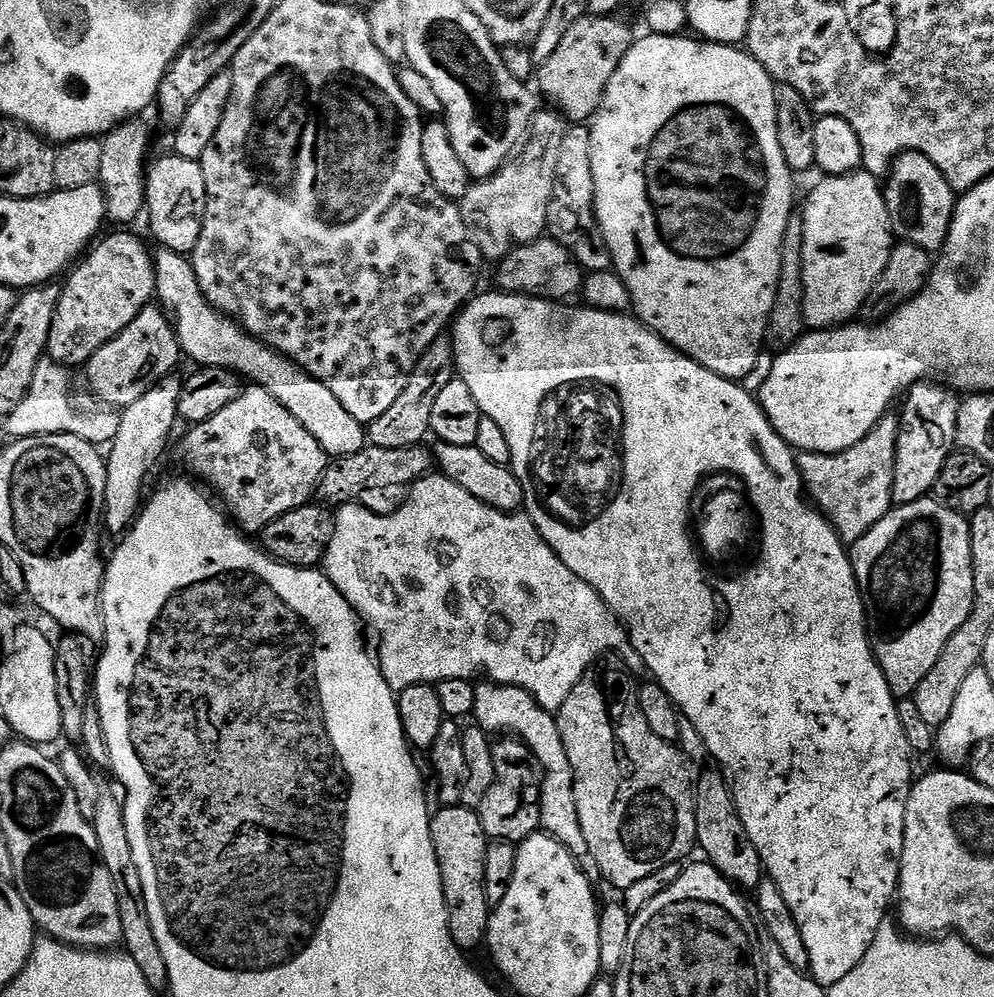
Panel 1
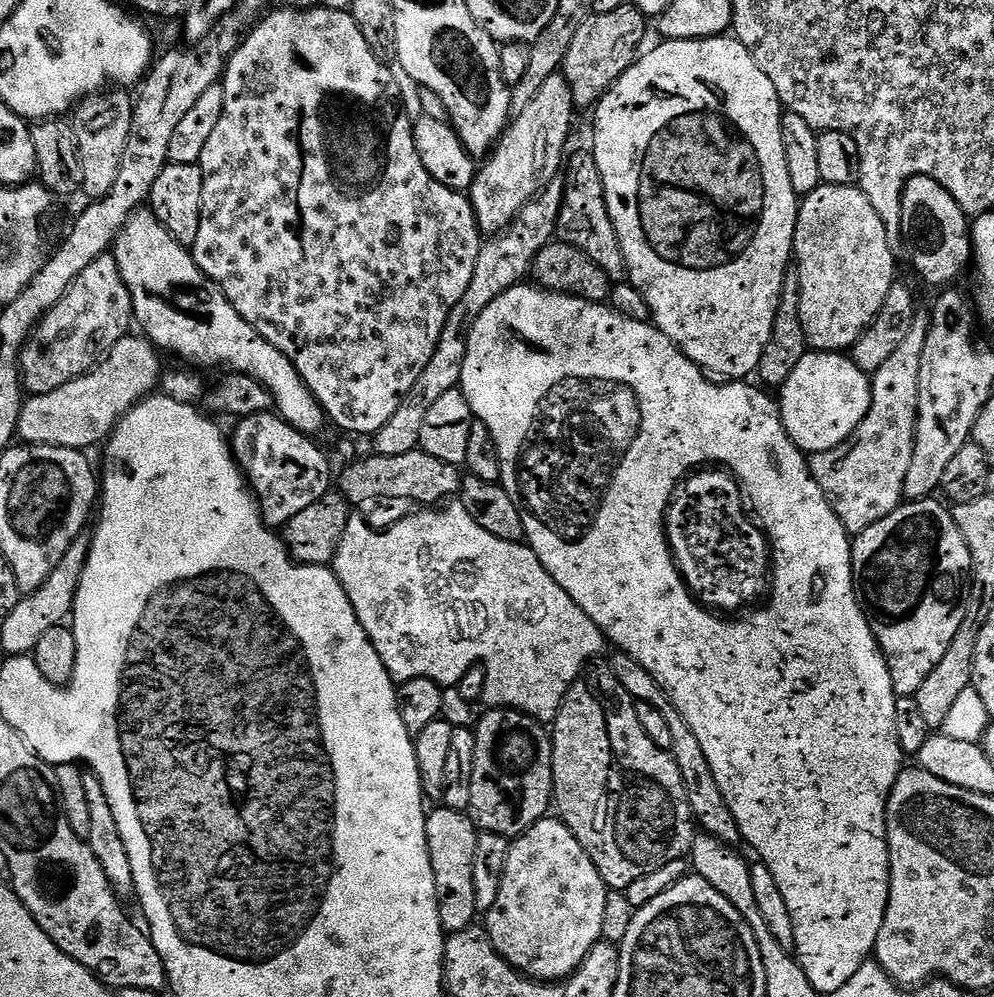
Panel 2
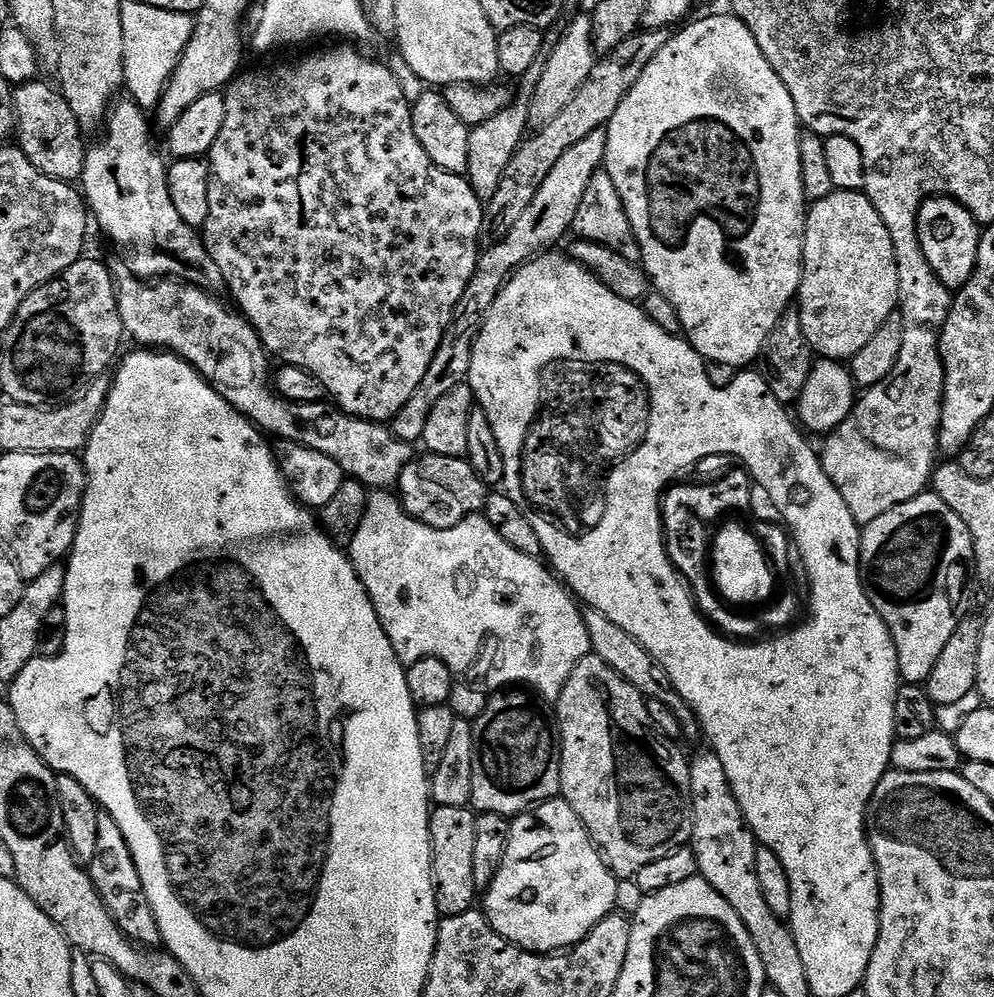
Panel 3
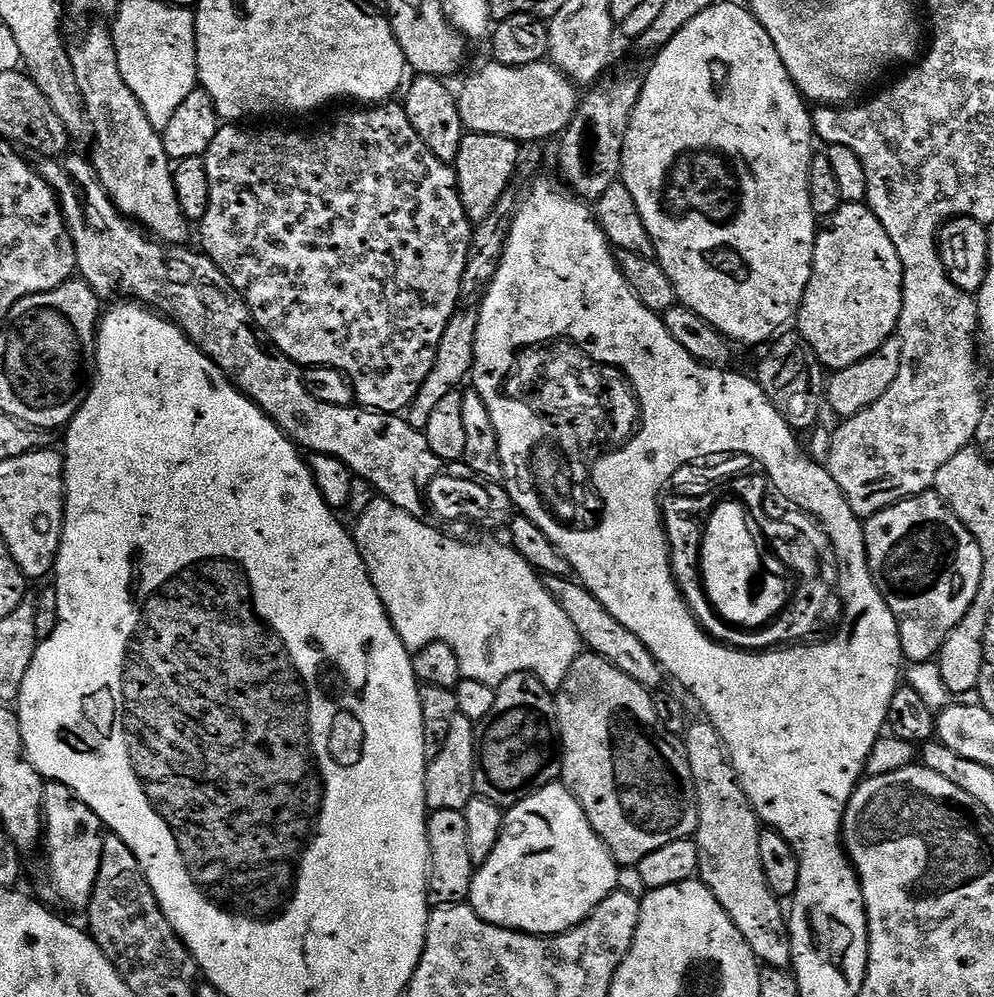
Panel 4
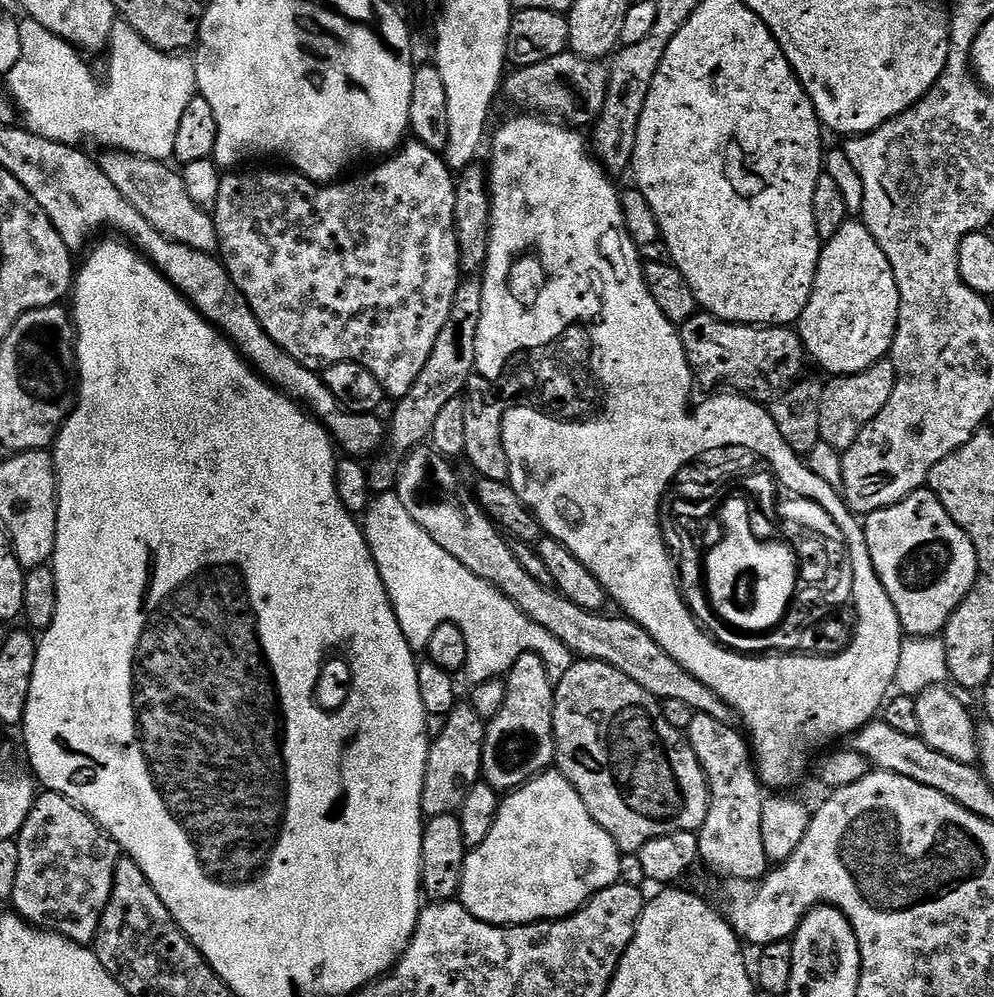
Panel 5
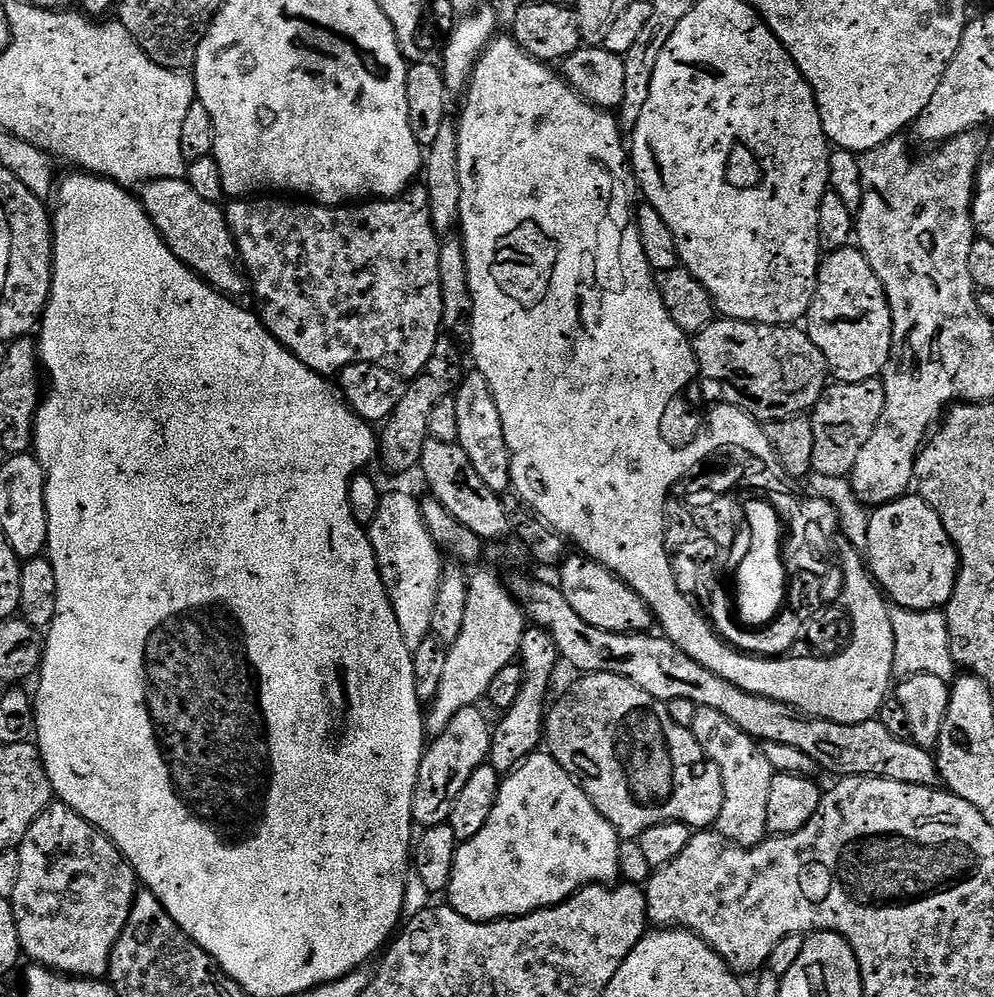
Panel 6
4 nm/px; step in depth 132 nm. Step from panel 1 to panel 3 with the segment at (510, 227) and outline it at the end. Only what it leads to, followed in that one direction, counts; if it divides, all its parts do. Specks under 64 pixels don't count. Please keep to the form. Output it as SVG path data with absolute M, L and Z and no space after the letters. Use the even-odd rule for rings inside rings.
M576 16L568 24L568 29L560 36L560 41L547 53L544 60L544 69L542 78L538 78L538 86L532 89L532 95L528 101L528 119L529 121L547 122L558 118L562 114L562 109L578 94L582 82L590 78L590 70L594 70L598 53L594 42L592 41L592 17Z

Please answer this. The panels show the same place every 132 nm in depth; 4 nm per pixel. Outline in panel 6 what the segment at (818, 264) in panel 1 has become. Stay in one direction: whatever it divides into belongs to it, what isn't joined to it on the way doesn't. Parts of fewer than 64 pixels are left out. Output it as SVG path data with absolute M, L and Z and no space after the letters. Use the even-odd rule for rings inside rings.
M859 247L839 248L823 257L806 331L814 346L822 350L829 373L839 383L866 382L883 373L892 353L892 311L884 287Z

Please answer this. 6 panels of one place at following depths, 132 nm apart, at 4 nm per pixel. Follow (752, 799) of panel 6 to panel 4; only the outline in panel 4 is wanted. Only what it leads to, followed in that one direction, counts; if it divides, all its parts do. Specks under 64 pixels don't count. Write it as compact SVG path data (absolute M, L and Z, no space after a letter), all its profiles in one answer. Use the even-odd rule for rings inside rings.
M707 722L687 725L687 731L682 737L684 753L690 762L690 774L694 780L696 805L698 806L698 826L694 837L700 851L700 871L698 879L705 884L718 898L722 910L738 926L738 934L746 938L746 946L754 950L757 960L766 968L792 967L792 936L788 933L786 912L780 909L781 901L772 893L766 882L766 874L762 874L762 861L758 859L758 838L762 831L760 820L752 809L752 804L746 798L742 786L736 780L734 766L728 760L728 752L724 748L718 730Z

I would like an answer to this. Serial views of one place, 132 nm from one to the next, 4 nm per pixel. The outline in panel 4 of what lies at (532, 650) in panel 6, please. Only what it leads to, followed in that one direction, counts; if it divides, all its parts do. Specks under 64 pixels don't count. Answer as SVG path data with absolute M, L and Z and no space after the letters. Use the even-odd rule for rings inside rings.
M519 672L510 678L503 680L501 684L495 685L494 692L496 697L492 700L492 705L488 708L488 713L481 718L480 724L475 725L476 730L476 795L485 796L490 802L499 804L501 808L507 810L513 804L522 802L530 794L534 794L538 790L542 790L548 784L555 784L561 779L564 771L564 758L562 755L562 745L560 742L560 727L556 721L556 701L553 693L548 687L537 678L536 675L530 672Z

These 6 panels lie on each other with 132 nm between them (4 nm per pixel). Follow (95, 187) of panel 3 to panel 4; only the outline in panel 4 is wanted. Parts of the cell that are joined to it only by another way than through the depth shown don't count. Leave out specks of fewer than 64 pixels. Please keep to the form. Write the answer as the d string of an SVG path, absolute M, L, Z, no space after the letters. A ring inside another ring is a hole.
M96 22L92 29L77 44L68 44L68 57L74 66L74 78L78 78L78 90L82 90L84 114L87 127L96 135L96 145L92 148L90 163L96 170L96 178L123 216L143 228L147 235L165 244L184 244L187 241L190 222L178 206L178 194L174 194L173 161L166 154L163 135L146 118L146 110L134 98L134 90L126 86L122 70L118 66L116 44L111 31L103 23Z

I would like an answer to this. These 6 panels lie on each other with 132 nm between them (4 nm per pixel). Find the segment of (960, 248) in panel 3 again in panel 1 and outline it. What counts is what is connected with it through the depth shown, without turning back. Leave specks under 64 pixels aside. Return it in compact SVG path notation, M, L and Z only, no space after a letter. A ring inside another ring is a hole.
M904 152L893 160L883 189L893 233L903 243L922 246L922 250L929 254L939 253L948 237L958 199L942 170L938 170L938 166L934 166L934 162L930 162L930 158L921 152Z

